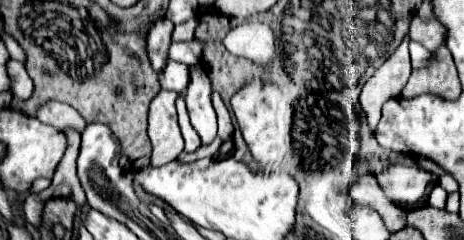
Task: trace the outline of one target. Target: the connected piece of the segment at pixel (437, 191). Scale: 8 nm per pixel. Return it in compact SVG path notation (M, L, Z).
M437 184L429 194L429 204L435 208L445 208L445 200L447 200L447 192Z

